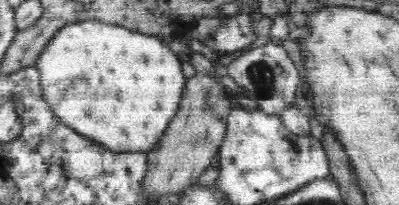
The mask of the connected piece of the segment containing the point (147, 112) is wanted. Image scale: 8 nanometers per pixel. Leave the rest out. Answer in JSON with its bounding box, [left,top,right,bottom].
[35,21,187,155]

